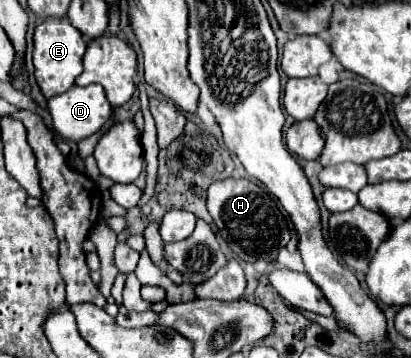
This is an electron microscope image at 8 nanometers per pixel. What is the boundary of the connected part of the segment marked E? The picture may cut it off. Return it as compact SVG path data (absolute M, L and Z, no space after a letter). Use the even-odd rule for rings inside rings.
M66 16L58 18L58 20L44 20L44 22L36 24L36 28L34 28L34 52L32 52L34 76L36 76L36 82L42 88L46 98L62 94L74 84L78 74L82 72L84 52L86 52L84 38L82 38L80 30L76 30Z

